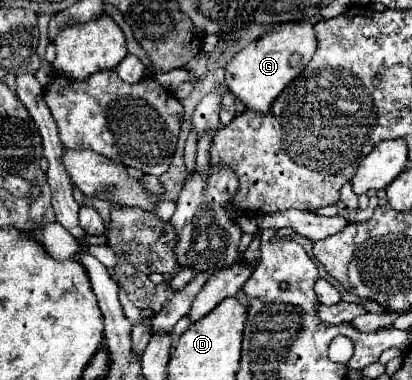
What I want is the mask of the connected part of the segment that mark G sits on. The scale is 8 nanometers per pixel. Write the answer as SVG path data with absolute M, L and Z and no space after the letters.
M279 24L231 58L231 62L225 66L225 84L247 110L269 114L277 96L287 88L293 78L301 74L301 70L305 70L311 56L315 54L315 48L317 38L311 24Z

